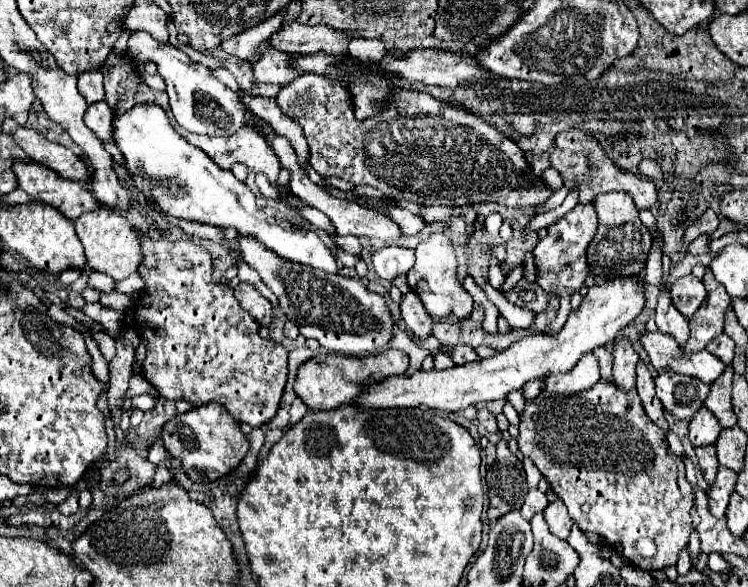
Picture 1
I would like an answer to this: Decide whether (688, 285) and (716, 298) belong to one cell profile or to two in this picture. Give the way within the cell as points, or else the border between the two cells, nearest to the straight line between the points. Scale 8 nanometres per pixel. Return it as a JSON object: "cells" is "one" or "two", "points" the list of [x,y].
{"cells":"two","points":[[688,317],[693,316],[699,309],[699,306],[705,301],[706,288],[702,279]]}

